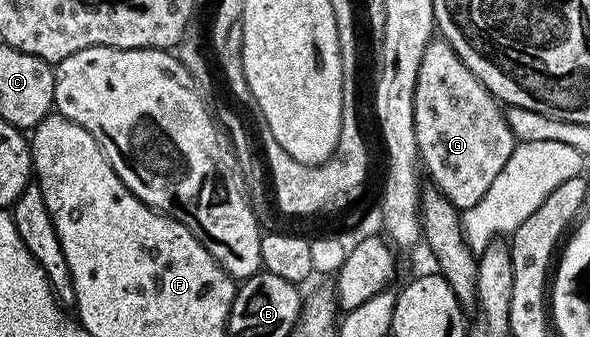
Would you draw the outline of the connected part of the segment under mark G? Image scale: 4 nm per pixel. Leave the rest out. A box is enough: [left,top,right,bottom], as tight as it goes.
[414,39,516,211]

